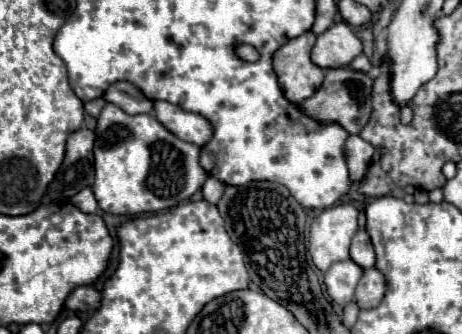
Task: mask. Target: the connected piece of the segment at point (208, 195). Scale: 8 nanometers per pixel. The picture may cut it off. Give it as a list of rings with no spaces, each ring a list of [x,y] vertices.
[[[211,176],[205,180],[205,184],[201,188],[203,198],[207,202],[211,202],[211,204],[217,204],[219,202],[219,198],[223,196],[223,190],[225,190],[225,184],[219,182],[219,180],[215,180],[215,178],[211,178]]]

